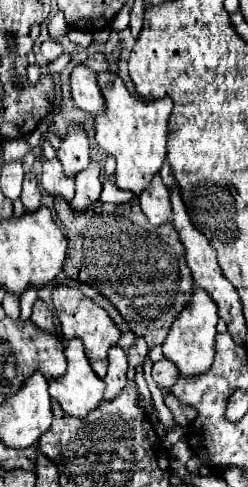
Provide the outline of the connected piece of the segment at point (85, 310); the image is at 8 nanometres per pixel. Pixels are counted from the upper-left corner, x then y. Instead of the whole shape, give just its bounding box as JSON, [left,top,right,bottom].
[52,286,120,378]

